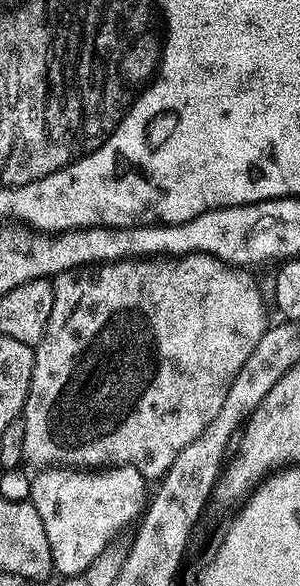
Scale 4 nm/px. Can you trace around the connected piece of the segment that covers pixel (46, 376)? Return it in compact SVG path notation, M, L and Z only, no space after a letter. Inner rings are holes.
M184 254L181 256L141 256L120 258L117 261L91 264L76 270L66 270L53 279L54 299L52 300L52 316L48 316L48 328L44 328L44 336L38 341L34 352L34 367L30 377L30 391L26 397L26 407L20 415L24 428L23 459L27 463L35 462L38 468L70 468L70 458L102 458L102 468L111 466L129 466L138 462L140 470L146 470L147 480L161 479L162 466L168 468L166 462L172 464L170 458L176 460L180 452L178 446L185 448L212 424L216 412L224 405L224 396L228 396L228 388L232 388L232 380L236 380L236 372L244 368L244 360L252 356L252 348L260 344L260 336L264 336L268 319L266 308L262 304L262 290L258 282L250 278L251 271L241 266L231 266L229 262L220 260L211 254ZM50 422L58 422L54 430L50 430ZM50 434L58 438L62 434L62 446L66 446L66 458L50 458Z

